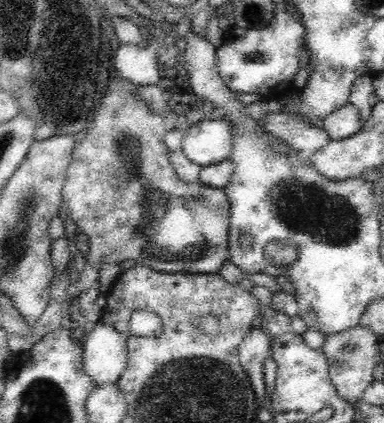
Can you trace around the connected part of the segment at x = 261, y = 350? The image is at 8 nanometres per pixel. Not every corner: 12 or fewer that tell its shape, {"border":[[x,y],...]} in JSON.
{"border":[[253,330],[238,349],[260,405],[264,393],[264,365],[272,337]]}

